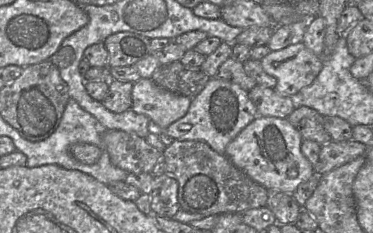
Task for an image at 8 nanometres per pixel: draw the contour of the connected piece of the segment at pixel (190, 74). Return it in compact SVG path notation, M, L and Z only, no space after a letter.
M181 61L159 65L151 76L158 87L190 99L203 90L209 79L200 67L185 66Z

